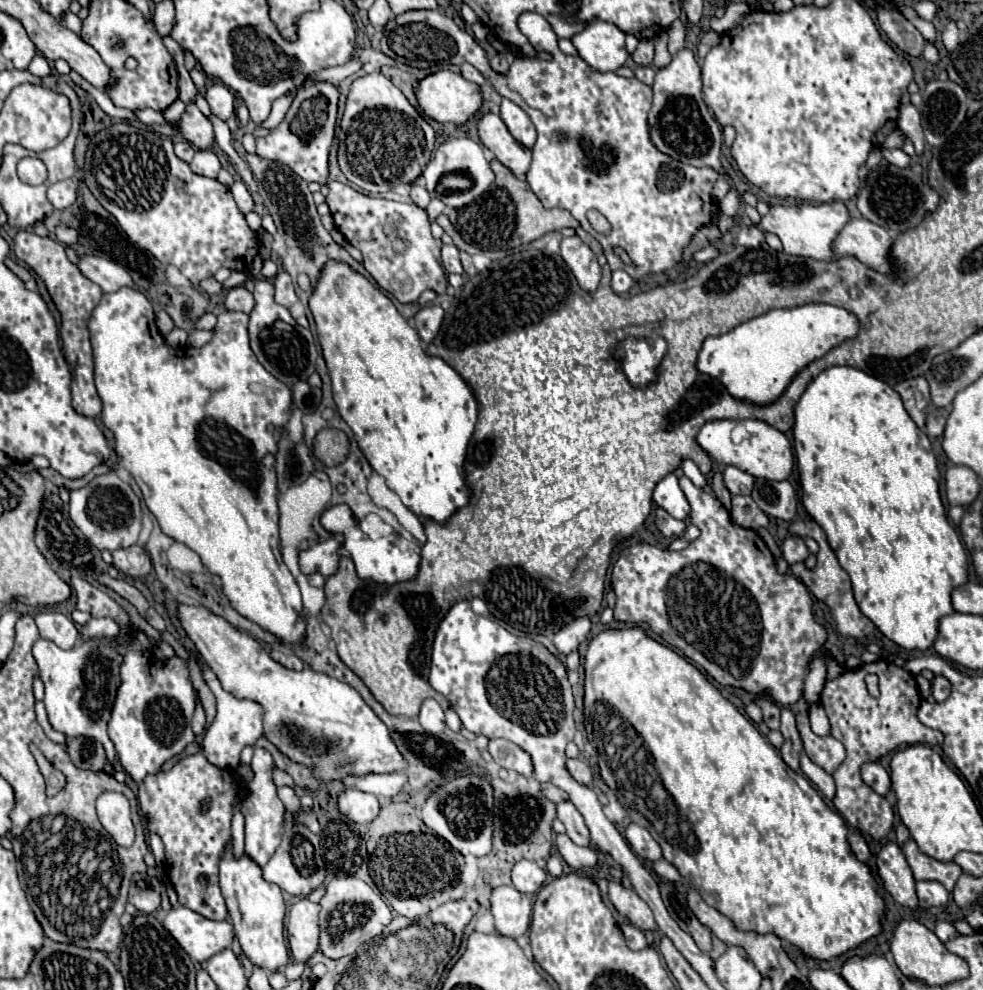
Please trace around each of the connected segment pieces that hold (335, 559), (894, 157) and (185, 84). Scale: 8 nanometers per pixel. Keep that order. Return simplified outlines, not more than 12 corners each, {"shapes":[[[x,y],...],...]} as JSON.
{"shapes":[[[329,538],[299,552],[303,574],[337,572],[341,546]],[[883,150],[883,158],[907,168],[911,158],[901,150]],[[163,38],[178,72],[178,98],[195,102],[197,88],[185,68],[184,53],[173,38]]]}

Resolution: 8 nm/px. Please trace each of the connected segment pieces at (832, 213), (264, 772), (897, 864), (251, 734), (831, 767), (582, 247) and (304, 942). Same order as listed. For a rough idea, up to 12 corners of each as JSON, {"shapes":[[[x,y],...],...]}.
{"shapes":[[[845,202],[771,206],[759,228],[791,256],[835,260]],[[255,748],[243,800],[245,856],[265,866],[281,842],[285,806],[273,758]],[[885,844],[877,874],[895,902],[917,908],[915,880],[901,848]],[[199,660],[203,680],[217,698],[217,716],[201,750],[233,770],[245,746],[263,736],[263,708],[223,690]],[[797,716],[809,760],[833,774],[845,760],[845,746],[833,736],[817,736],[807,716]],[[575,234],[561,240],[561,258],[585,292],[595,292],[601,266]],[[301,898],[287,914],[289,948],[307,962],[319,948],[319,904]]]}

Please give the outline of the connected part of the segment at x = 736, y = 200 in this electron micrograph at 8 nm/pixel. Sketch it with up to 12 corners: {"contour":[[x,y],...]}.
{"contour":[[731,189],[719,202],[721,212],[734,216],[740,206],[741,196]]}

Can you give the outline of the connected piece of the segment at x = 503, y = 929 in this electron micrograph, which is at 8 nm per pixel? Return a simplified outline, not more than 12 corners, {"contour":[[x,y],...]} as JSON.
{"contour":[[513,886],[491,890],[499,934],[519,938],[531,924],[531,900]]}

